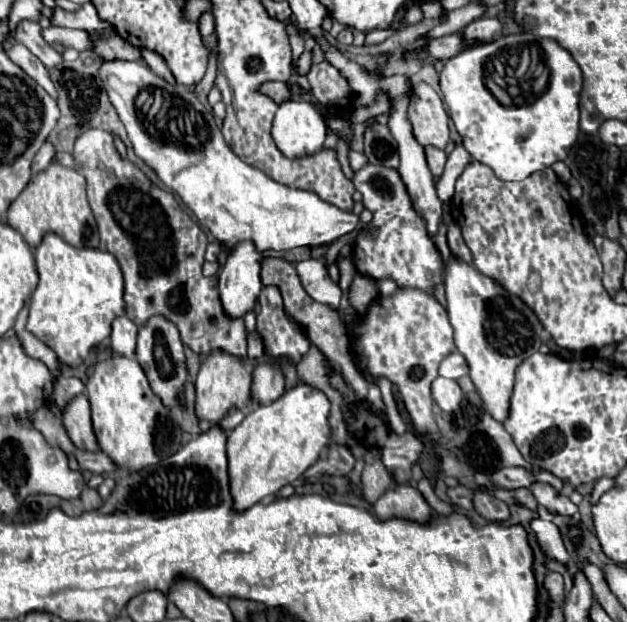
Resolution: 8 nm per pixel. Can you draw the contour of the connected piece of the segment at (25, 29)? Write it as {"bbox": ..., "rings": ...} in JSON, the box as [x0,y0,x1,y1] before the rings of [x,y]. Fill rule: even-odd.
{"bbox":[18,21,64,69],"rings":[[[24,21],[18,25],[18,41],[22,45],[26,45],[48,69],[54,69],[54,67],[60,67],[64,63],[62,55],[58,51],[54,51],[42,37],[42,27],[38,23],[32,23],[32,21]]]}

